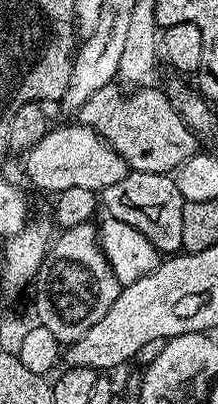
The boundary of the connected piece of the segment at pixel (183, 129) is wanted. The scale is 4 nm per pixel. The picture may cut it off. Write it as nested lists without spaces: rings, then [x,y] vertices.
[[[151,85],[131,90],[125,99],[121,86],[105,87],[100,93],[92,93],[85,105],[78,108],[76,118],[81,126],[97,131],[112,150],[120,153],[130,171],[170,175],[198,154],[200,139],[169,104],[165,90],[156,88]]]

